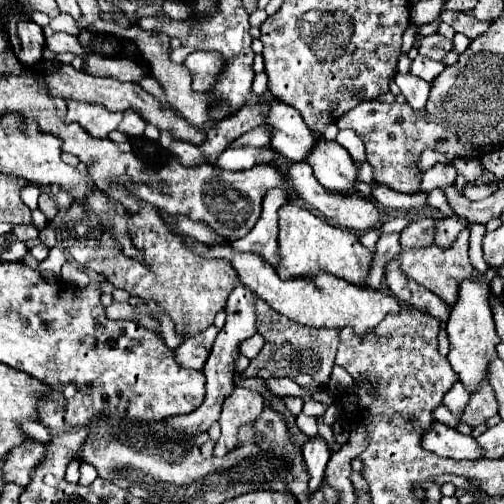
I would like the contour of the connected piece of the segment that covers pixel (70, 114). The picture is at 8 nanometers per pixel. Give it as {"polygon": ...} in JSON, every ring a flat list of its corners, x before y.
{"polygon":[[69,101,67,103,67,121,79,123,89,135,103,139,111,131,117,129,123,113,121,111,109,111,103,105,87,103,87,101]]}

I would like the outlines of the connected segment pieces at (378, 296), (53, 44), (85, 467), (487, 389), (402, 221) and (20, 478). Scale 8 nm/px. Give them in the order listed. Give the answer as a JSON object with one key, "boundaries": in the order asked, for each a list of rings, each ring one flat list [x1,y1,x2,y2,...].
{"boundaries":[[[185,239,185,243,189,247,195,247,195,251,199,251,199,255,227,259,233,265,233,269,239,273,239,279,247,287,251,287,251,291,255,291,263,301,267,301,277,313,289,317,295,323,307,325,307,327,315,327,315,329,351,327,355,331,355,335,365,337,387,315,399,315,403,309,393,295,387,295,387,293,381,293,375,289,363,291,363,287,351,287,351,283,343,283,341,279,331,279,331,275,321,275,319,279,281,281,277,271,271,269,267,265,267,261,261,259,259,255,237,253,231,249,231,245,227,245,227,247,199,247,199,243,195,243,193,239]],[[63,31,53,33,51,37,47,37,45,45,47,45,47,49,51,49,53,53,65,53,65,51,79,53,79,55,85,53,85,49,79,45,77,37,75,37,75,35,69,35,69,33,63,33]],[[85,463,80,464,79,484,84,486,90,485,97,478,97,476,97,471,93,466]],[[485,377,479,385,477,391,473,391,471,395,471,401,467,405,467,409,463,411,461,415,461,421,475,428,481,424,484,424,489,417,497,415,497,397,495,397,495,391,493,387,489,385,489,379]],[[403,215,403,217,395,217,395,219,389,219,387,223,381,225,381,233,401,233,413,219,409,215]],[[31,441,31,443,25,443,23,447,15,447,15,451,7,455,3,465,5,481,29,485,31,471,45,459,45,453,47,453,47,443,41,443,41,441]]]}

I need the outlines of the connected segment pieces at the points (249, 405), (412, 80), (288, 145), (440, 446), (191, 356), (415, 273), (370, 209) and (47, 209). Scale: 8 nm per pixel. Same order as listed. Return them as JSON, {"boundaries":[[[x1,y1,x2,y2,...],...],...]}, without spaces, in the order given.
{"boundaries":[[[235,387,233,393,223,401,221,409,221,437,215,445,215,455,227,455,237,443,237,431,243,423,253,421,263,411,263,397,245,387]],[[397,75,395,77,395,83,399,85,401,93,405,95,407,103,415,109,415,111,421,111,427,103,427,97,429,97,429,83,415,77,415,75]],[[279,99,271,105,271,117,265,125,273,129,271,149,291,161,305,161,317,143,315,133,307,129,301,115]],[[437,421,431,425,431,431,423,435,423,447,427,447,439,457,451,457,451,459,473,461,485,457,483,447,471,435,461,435,457,429,451,429]],[[213,325,211,329,203,331,203,335,197,335,195,339,183,341,175,349,175,361,181,367,187,367,187,369,203,369,203,365,205,365,205,361,211,353,211,347,213,347,217,333,219,333,219,329]],[[463,229,459,239,443,249,443,247,437,247,437,245,431,245,431,247,409,247,409,249,401,249,399,253,399,267,401,271,409,277,409,279,415,279,419,285,427,287,429,291,433,291,435,295,443,297,443,301,447,305,453,305,455,303,455,295,457,295,457,285,459,285,459,279,467,279,467,277,479,277,481,273,475,271,469,263,469,257,467,257,467,251,469,251,469,229]],[[291,163,289,173,287,173,287,179,289,179,291,189,297,193,297,197,299,197,303,203,307,203,307,205,313,207,313,209,319,209,319,211,325,215,326,219,333,220,335,225,339,227,363,231,363,229,371,229,371,227,379,221,379,211,375,209,373,201,363,199,363,197,359,197,357,193,355,193,355,195,335,195,335,193,323,189,323,187,317,183,311,165]],[[43,191,43,193,41,193,41,197,39,197,39,209,47,215,47,219,49,219,49,221,57,215,57,205,55,205,53,197,51,197,47,191]]]}

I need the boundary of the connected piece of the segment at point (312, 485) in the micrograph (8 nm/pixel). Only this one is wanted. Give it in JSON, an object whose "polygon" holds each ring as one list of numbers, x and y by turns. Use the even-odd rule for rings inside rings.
{"polygon":[[313,437,313,439,309,439,309,443,303,445,301,453,303,453,303,461,307,465,307,473,309,473,309,493,315,493,321,487,331,451,321,437]]}

